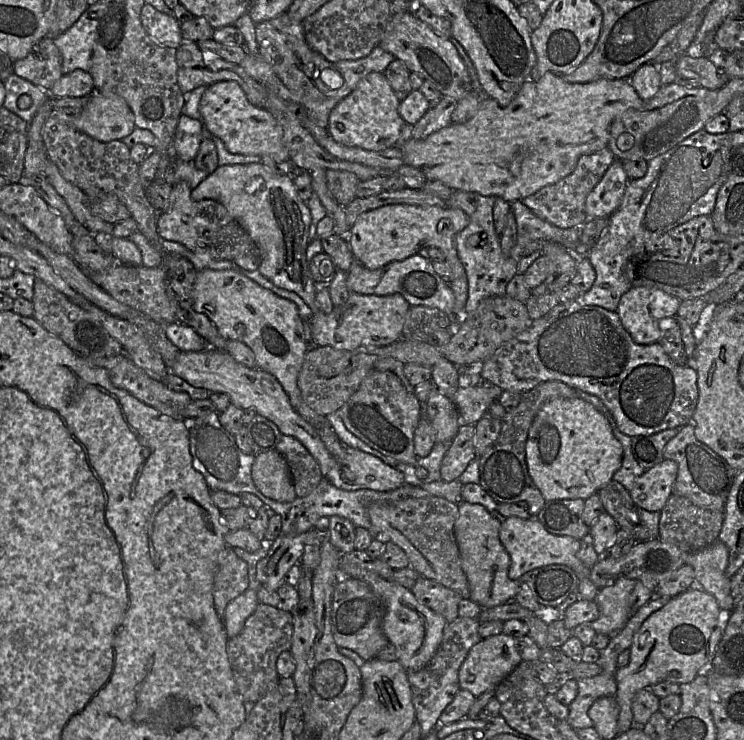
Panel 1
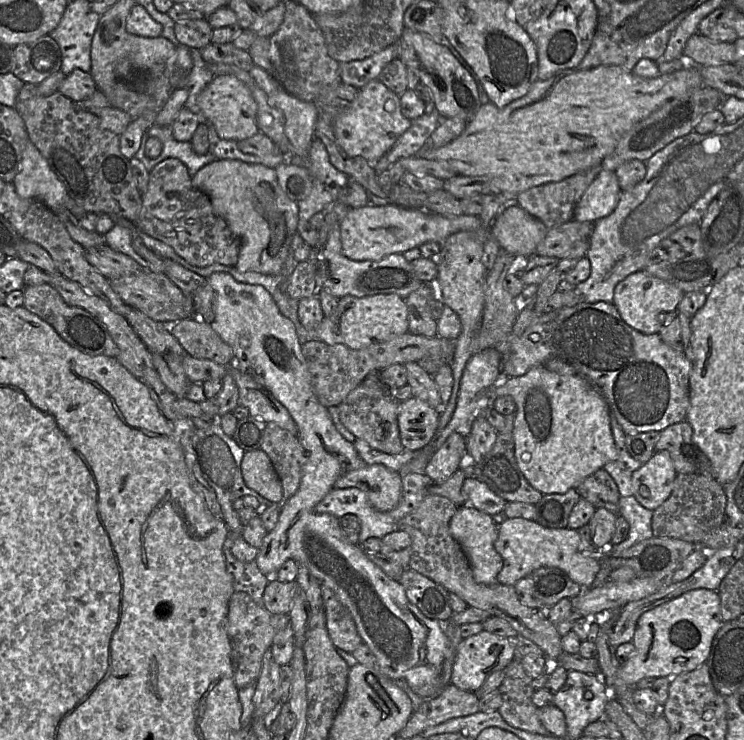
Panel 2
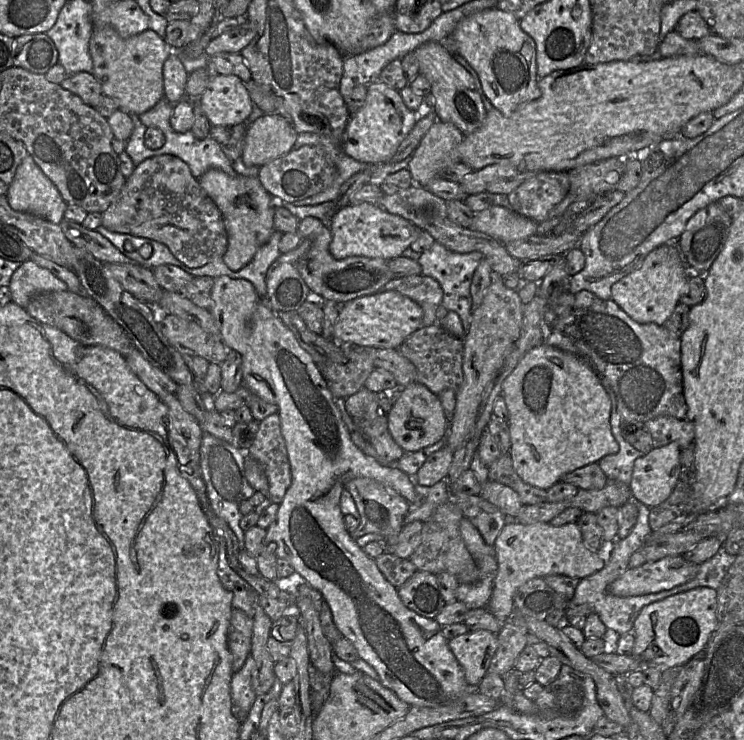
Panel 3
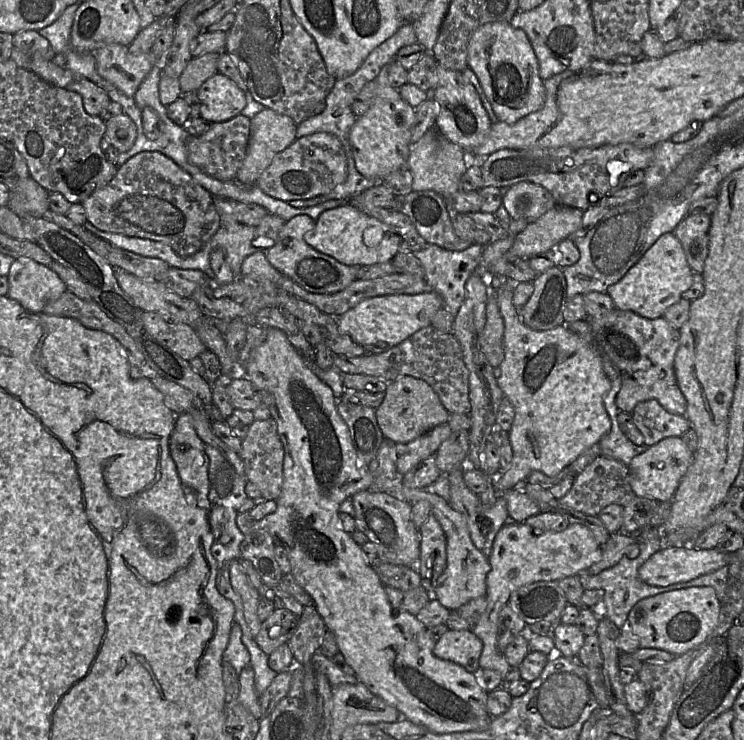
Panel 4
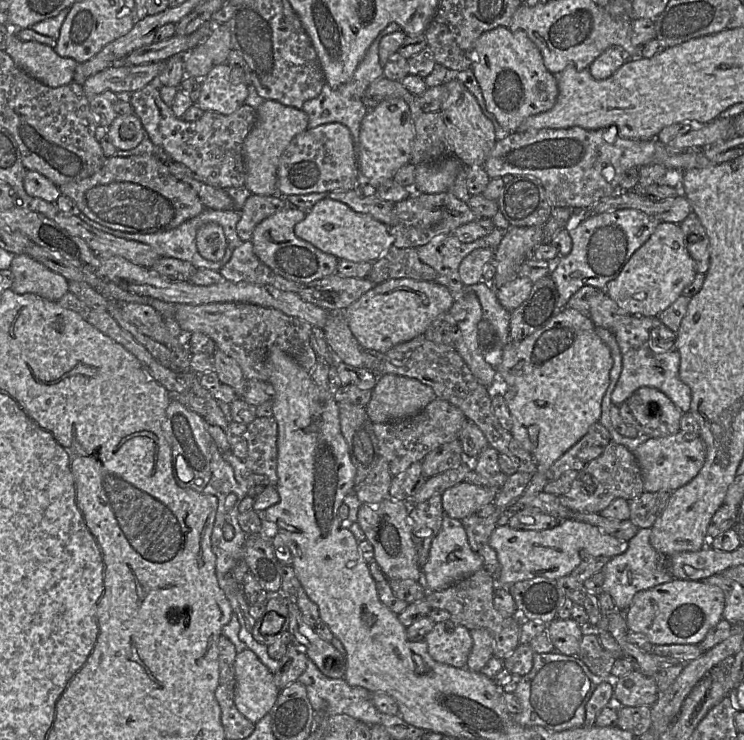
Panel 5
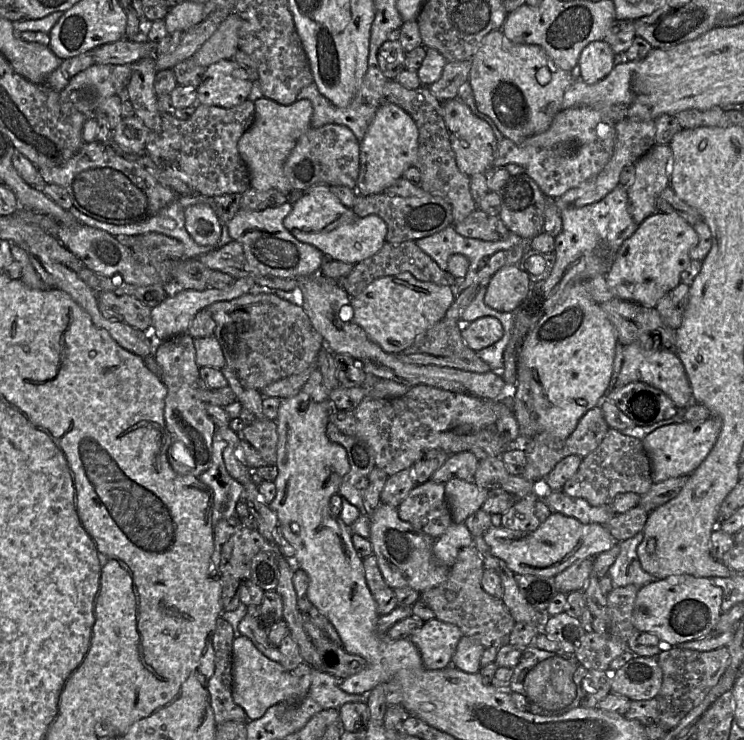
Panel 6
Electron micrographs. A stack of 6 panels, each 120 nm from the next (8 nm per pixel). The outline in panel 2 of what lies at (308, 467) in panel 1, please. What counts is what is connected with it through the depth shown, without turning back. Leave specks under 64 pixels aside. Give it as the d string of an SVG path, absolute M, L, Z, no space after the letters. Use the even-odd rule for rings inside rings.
M275 423L266 424L260 450L270 458L281 481L284 501L296 493L301 481L305 450L297 436Z

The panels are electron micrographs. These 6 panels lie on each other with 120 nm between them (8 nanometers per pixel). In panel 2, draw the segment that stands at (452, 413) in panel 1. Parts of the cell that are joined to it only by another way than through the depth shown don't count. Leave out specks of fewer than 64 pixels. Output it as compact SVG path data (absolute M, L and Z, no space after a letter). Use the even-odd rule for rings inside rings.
M408 362L404 366L407 371L407 384L411 387L412 395L426 402L441 414L443 406L433 376L416 362Z

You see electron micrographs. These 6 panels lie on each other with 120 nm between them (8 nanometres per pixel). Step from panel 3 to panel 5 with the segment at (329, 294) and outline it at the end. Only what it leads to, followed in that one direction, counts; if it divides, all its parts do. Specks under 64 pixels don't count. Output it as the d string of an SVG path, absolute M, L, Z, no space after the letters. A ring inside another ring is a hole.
M287 207L260 222L254 229L251 242L254 253L262 263L287 280L308 283L336 273L338 259L322 252L295 235L294 227L305 218L301 208Z

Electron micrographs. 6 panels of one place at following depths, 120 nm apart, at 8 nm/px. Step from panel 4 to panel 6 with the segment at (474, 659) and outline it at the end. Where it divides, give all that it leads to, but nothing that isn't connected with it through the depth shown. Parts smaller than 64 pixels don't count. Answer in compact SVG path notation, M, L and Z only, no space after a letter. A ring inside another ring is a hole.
M432 618L415 630L409 640L418 648L424 667L436 670L451 665L462 636L456 625Z

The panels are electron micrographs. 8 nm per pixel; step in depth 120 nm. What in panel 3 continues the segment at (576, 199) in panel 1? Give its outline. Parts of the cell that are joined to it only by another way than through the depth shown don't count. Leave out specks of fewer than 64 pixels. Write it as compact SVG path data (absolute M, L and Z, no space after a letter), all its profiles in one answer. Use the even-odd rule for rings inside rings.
M539 172L507 195L509 208L537 223L543 223L550 218L553 209L568 195L569 187L567 172Z

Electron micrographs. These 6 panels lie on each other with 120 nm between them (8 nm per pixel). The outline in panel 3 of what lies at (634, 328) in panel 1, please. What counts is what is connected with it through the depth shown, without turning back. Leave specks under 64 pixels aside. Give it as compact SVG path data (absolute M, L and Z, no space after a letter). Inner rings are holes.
M666 243L651 251L637 269L612 285L611 300L639 324L654 323L664 326L680 298L688 290L689 277L683 254L677 243Z

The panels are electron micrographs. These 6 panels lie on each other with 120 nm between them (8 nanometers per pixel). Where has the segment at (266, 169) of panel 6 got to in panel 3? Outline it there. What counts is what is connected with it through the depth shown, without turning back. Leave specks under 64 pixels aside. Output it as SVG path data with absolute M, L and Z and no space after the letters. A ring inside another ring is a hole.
M264 114L248 124L242 153L245 166L261 167L289 153L298 133L279 114Z

